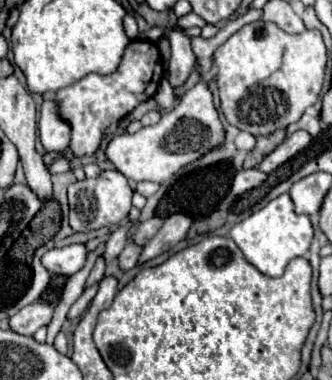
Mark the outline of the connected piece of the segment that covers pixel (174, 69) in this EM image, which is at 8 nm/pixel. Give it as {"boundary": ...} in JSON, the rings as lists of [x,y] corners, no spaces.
{"boundary":[[[172,28],[168,32],[168,40],[172,46],[172,56],[168,62],[172,86],[182,84],[194,68],[196,56],[192,52],[192,38],[196,38],[196,36],[200,36],[200,28],[186,28],[186,30],[174,30]]]}

